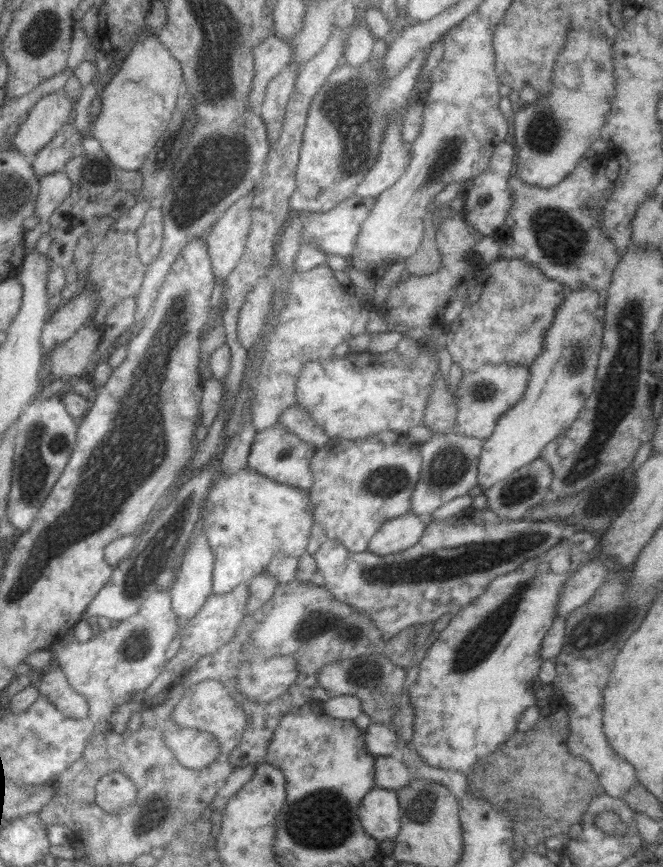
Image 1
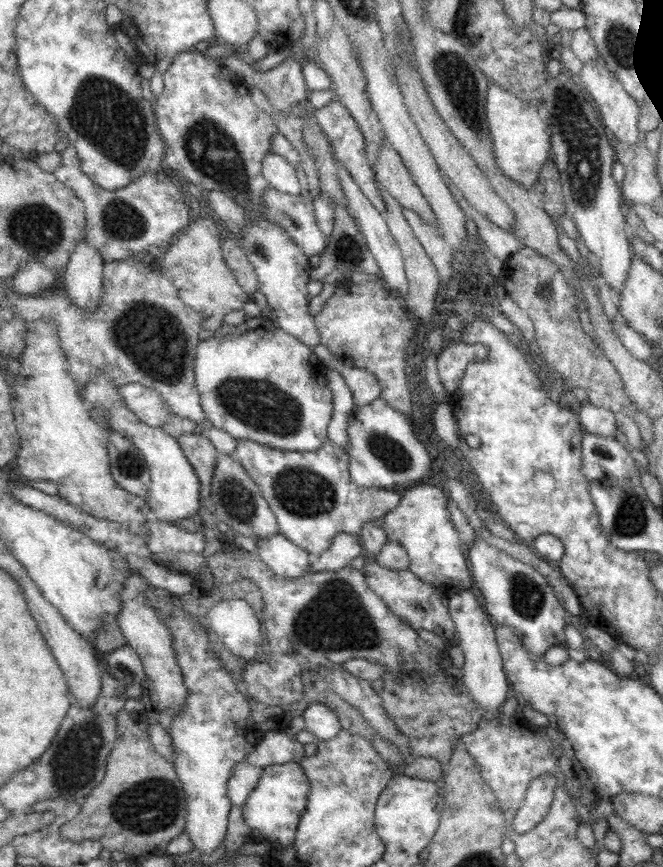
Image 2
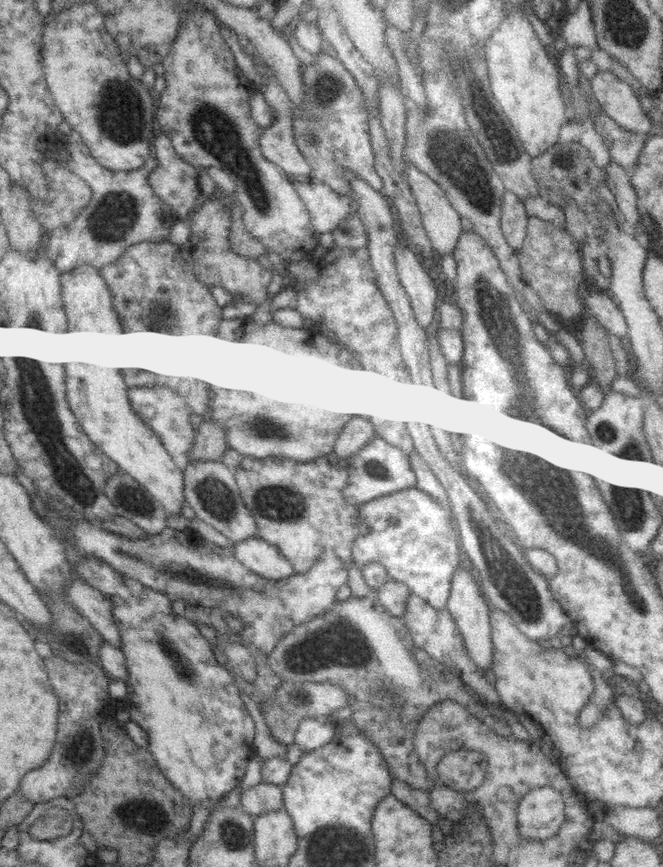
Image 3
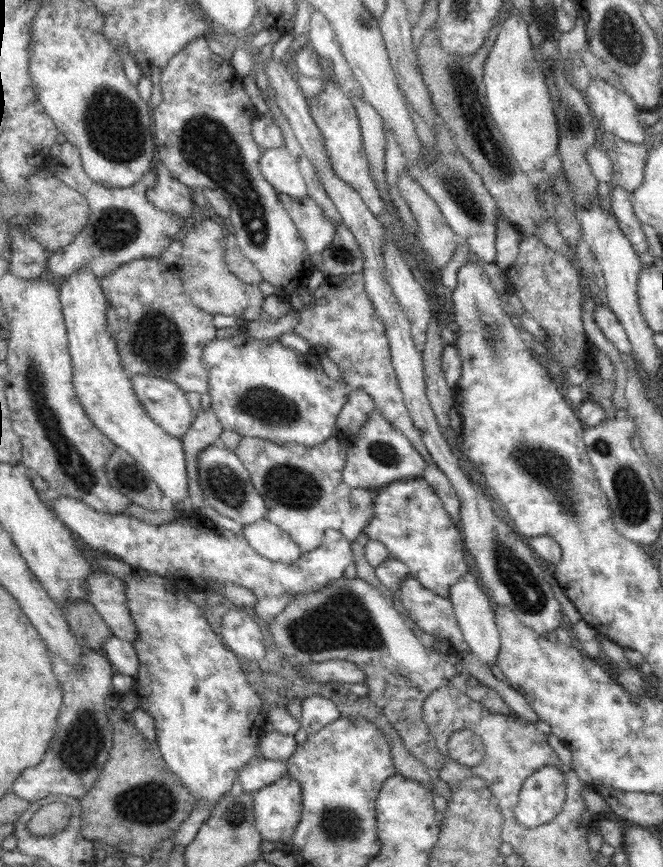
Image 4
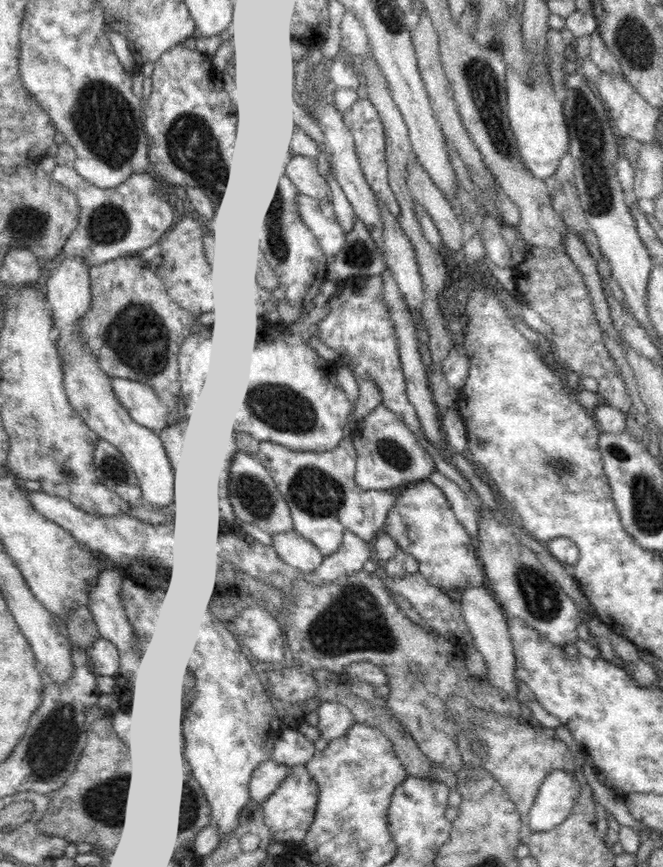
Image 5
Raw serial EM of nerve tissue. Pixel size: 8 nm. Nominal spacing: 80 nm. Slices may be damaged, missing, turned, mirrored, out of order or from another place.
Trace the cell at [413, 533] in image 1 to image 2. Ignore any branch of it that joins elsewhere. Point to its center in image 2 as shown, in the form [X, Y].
[279, 552]

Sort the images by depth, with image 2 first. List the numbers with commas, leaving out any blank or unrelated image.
2, 5, 4, 3, 1

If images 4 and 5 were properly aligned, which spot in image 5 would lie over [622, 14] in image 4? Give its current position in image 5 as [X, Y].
[635, 16]

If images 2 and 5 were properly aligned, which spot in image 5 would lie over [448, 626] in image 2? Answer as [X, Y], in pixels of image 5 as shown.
[460, 628]

